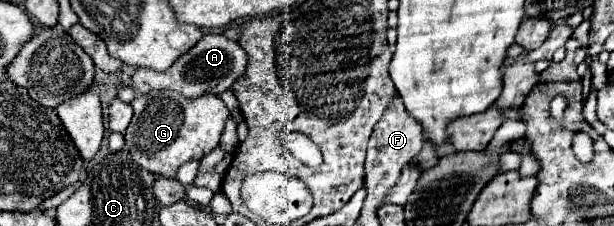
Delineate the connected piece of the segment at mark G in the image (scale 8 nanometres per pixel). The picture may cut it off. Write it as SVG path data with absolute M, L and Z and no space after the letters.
M152 90L148 94L138 94L132 100L132 108L134 118L124 134L126 146L138 166L166 178L176 178L176 172L184 162L200 160L210 154L218 146L224 124L232 116L220 96L204 94L188 100L174 90Z

